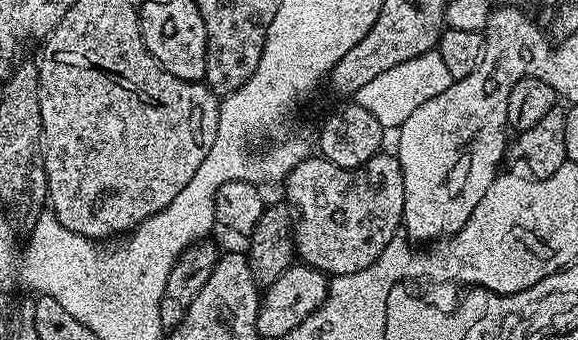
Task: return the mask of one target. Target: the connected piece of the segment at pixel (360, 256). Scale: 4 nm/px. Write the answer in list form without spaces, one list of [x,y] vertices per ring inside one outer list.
[[[385,154],[372,155],[361,167],[340,167],[324,157],[306,157],[294,163],[293,172],[285,176],[283,186],[284,198],[295,212],[292,237],[295,255],[300,262],[332,277],[367,269],[367,265],[381,258],[385,246],[403,227],[403,169],[396,154]]]

